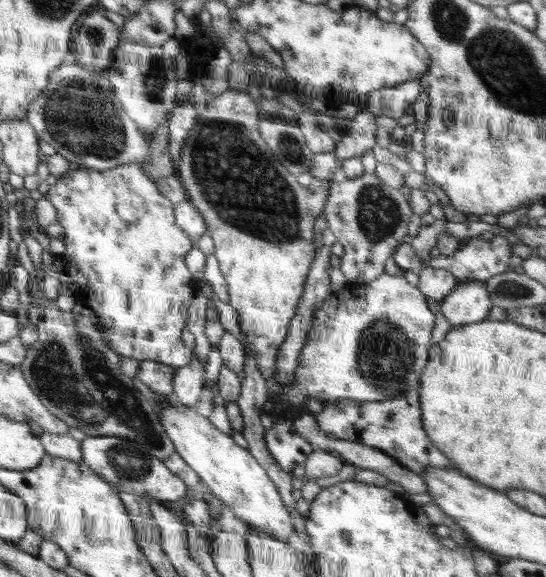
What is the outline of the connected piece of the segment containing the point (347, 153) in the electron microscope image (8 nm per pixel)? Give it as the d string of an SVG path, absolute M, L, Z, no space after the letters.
M358 112L351 122L350 131L335 145L334 153L340 163L349 157L361 157L377 142L377 123L374 123L373 113Z

